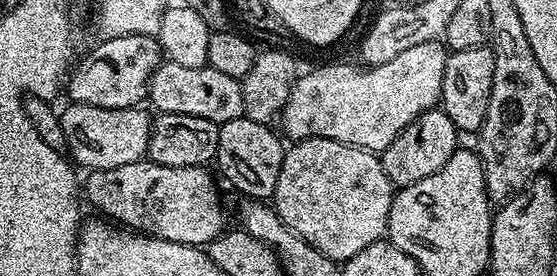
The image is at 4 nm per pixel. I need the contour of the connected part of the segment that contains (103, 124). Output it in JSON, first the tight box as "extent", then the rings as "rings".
{"extent":[58,102,153,172],"rings":[[[68,102],[66,106],[64,111],[58,112],[59,124],[61,129],[65,129],[70,158],[80,168],[87,167],[88,172],[117,169],[117,165],[137,163],[146,156],[153,119],[143,112],[142,106],[105,109],[73,102]]]}

